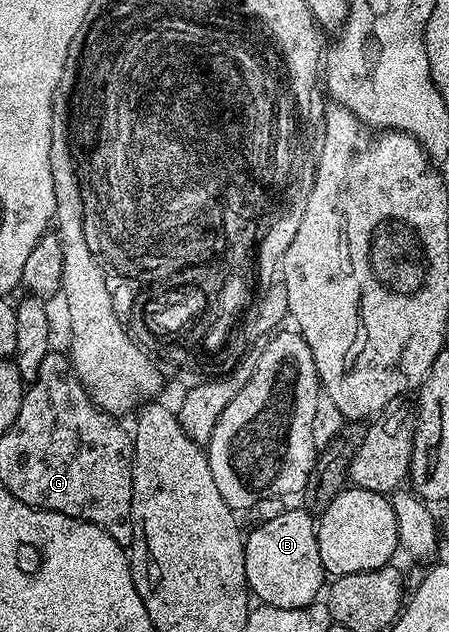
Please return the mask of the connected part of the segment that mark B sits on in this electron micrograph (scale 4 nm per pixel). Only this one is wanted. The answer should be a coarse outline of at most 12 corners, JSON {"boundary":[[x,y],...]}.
{"boundary":[[288,506],[246,532],[260,604],[301,609],[324,590],[316,516]]}

